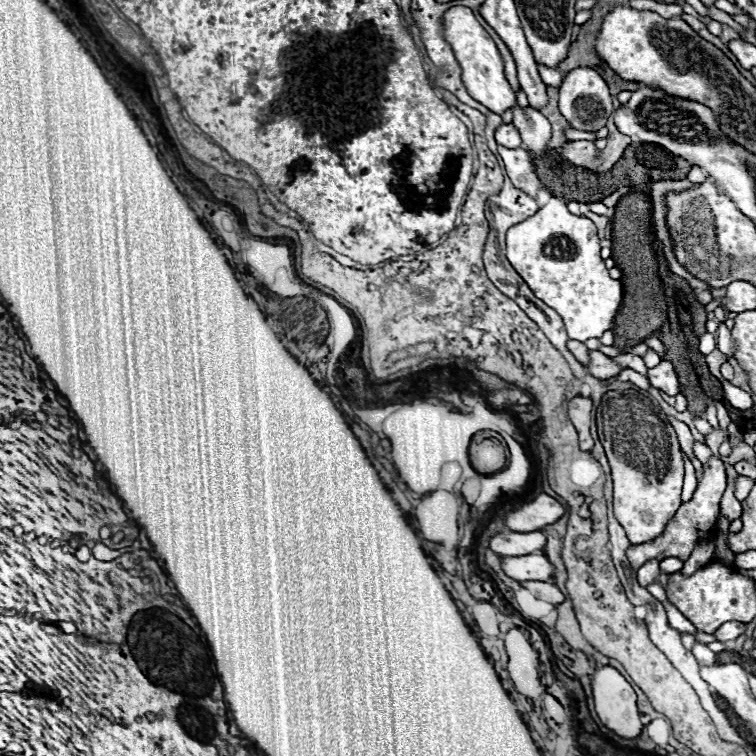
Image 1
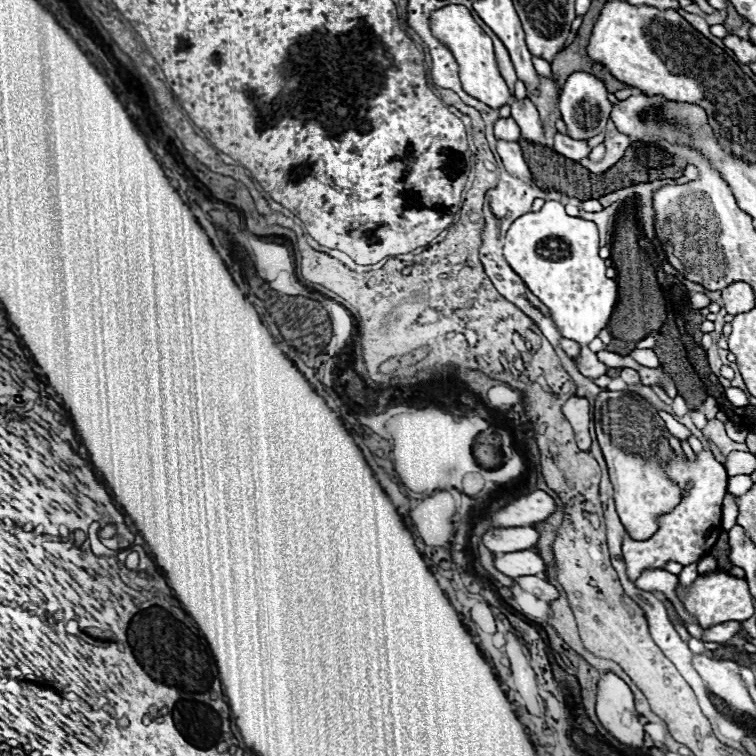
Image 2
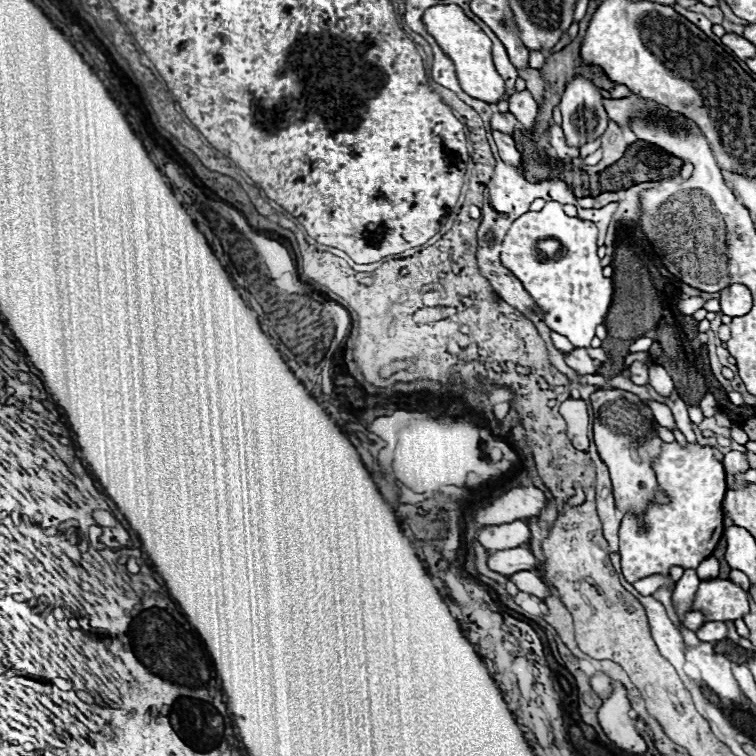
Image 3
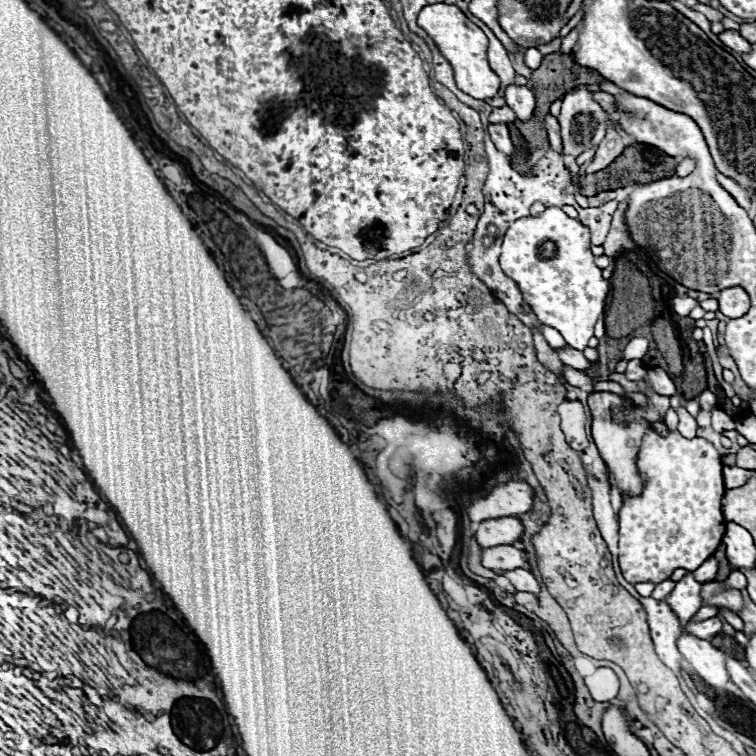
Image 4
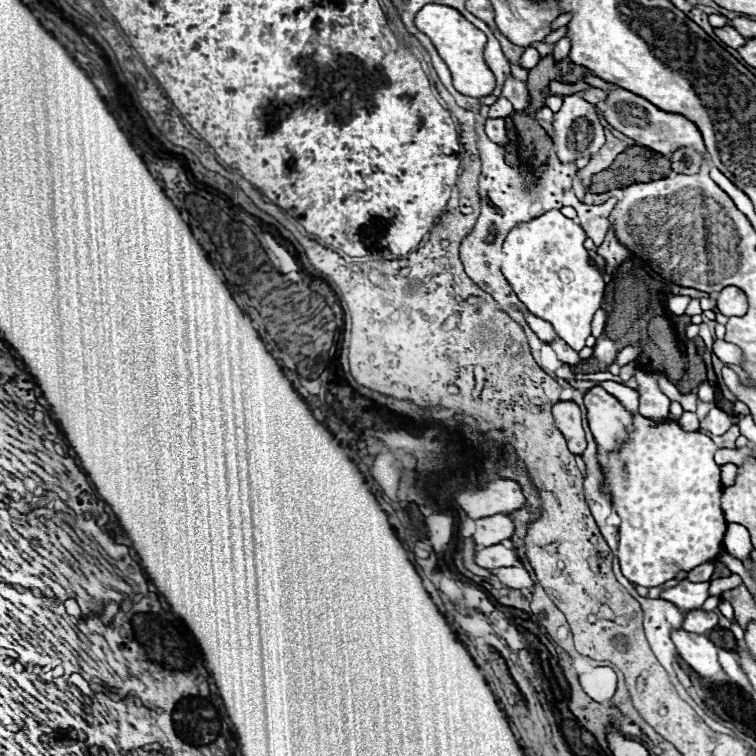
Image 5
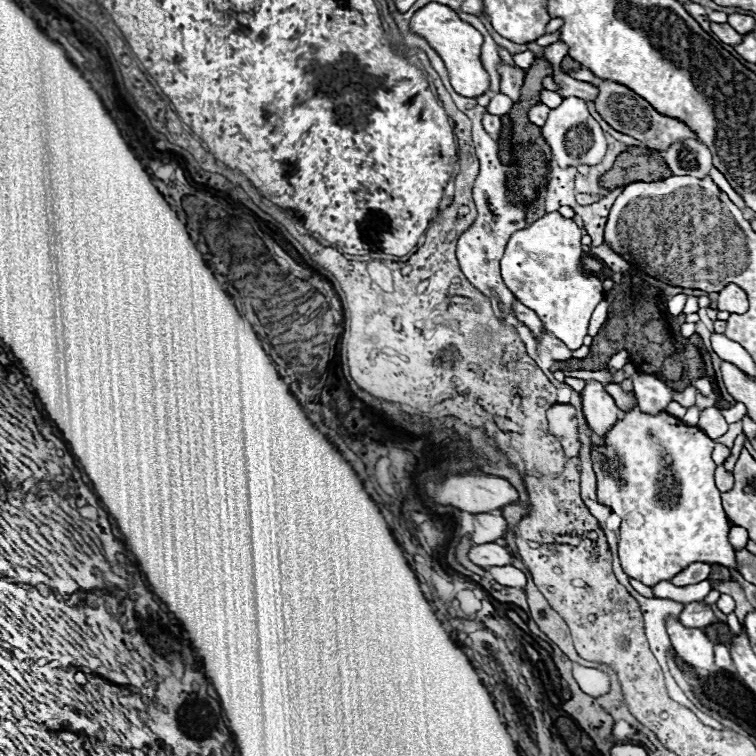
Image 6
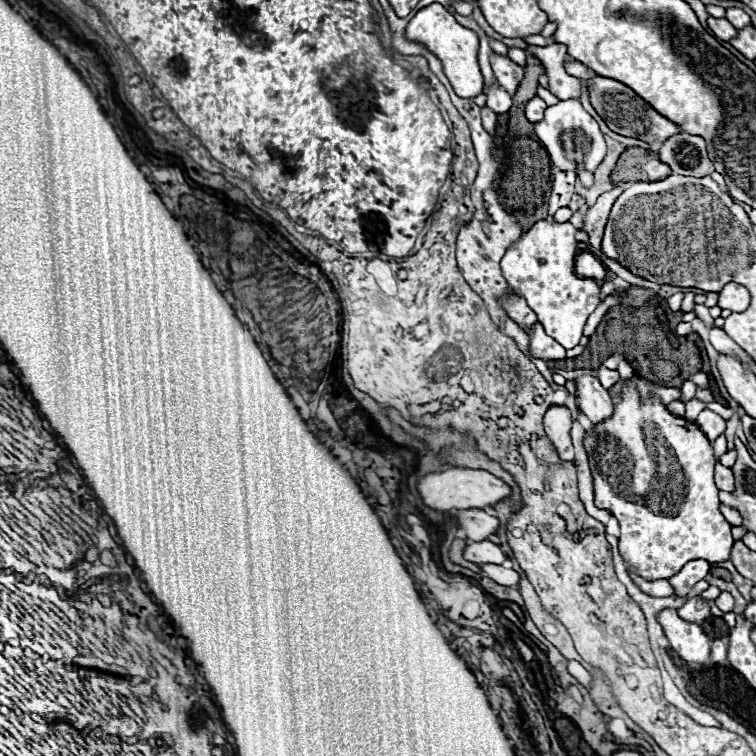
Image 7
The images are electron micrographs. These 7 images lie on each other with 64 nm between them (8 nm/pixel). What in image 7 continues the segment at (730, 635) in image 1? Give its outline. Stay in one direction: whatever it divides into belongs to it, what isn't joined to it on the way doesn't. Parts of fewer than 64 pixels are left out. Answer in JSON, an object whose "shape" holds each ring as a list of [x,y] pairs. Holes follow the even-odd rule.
{"shape":[[[694,596],[694,598],[688,598],[678,610],[682,620],[686,622],[694,622],[694,624],[702,624],[708,616],[710,616],[710,606],[706,604],[706,600],[702,600],[700,596]]]}

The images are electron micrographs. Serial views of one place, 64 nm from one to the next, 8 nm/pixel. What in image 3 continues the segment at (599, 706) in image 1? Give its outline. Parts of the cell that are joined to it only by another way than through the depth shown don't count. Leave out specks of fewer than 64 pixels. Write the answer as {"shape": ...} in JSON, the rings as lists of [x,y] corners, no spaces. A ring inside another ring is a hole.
{"shape":[[[622,684],[614,686],[612,696],[602,702],[598,720],[608,740],[614,742],[620,750],[630,754],[646,752],[646,742],[638,734],[636,722],[630,718],[630,702],[626,698],[626,690]]]}

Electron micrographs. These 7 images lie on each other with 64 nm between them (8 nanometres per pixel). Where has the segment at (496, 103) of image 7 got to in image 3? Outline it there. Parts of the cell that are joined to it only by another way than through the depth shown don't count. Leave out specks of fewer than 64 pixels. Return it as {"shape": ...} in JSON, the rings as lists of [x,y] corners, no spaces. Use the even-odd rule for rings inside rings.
{"shape":[[[494,112],[490,118],[492,128],[500,128],[500,132],[512,134],[518,128],[518,120],[514,118],[512,112]]]}

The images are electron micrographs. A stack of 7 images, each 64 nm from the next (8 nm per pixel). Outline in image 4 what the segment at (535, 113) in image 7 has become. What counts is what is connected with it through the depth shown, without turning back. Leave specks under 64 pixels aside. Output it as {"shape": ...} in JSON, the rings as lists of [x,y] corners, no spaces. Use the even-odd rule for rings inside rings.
{"shape":[[[546,114],[544,116],[544,128],[548,132],[548,138],[550,138],[550,146],[556,150],[556,152],[562,152],[562,144],[560,144],[560,128],[556,124],[556,118],[552,114]]]}

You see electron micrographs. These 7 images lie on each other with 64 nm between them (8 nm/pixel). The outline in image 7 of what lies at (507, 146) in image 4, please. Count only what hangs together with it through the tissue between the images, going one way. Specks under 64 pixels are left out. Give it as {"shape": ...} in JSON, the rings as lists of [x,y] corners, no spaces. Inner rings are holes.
{"shape":[[[482,106],[482,124],[484,124],[484,130],[494,136],[494,130],[496,130],[496,114],[488,106]]]}

